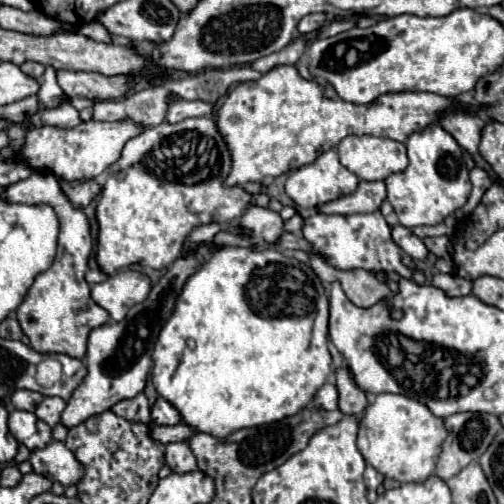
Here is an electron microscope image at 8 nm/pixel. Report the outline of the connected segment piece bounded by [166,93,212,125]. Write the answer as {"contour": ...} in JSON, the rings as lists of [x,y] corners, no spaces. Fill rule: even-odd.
{"contour":[[[170,93],[170,101],[168,101],[168,111],[166,111],[166,123],[180,123],[188,117],[204,117],[212,113],[212,103],[204,103],[204,101],[184,101],[184,99],[176,99],[174,93]]]}

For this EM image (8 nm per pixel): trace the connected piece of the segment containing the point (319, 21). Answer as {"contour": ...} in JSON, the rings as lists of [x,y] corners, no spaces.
{"contour":[[[310,13],[310,15],[306,15],[306,17],[300,19],[300,23],[298,23],[298,31],[300,31],[302,35],[306,35],[306,33],[314,33],[314,31],[322,29],[324,23],[326,23],[326,15],[324,15],[324,13]]]}

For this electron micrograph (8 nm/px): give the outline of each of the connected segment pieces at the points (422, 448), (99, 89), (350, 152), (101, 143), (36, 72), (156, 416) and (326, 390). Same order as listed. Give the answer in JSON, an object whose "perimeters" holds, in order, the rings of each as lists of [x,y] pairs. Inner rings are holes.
{"perimeters":[[[[382,393],[372,405],[366,407],[356,443],[366,463],[378,469],[384,477],[410,483],[424,481],[434,475],[438,449],[444,439],[446,429],[442,419],[434,417],[426,405],[404,395]]],[[[56,71],[56,79],[68,99],[86,97],[92,101],[120,99],[134,85],[132,77],[106,77],[86,71]]],[[[348,135],[340,141],[338,145],[338,155],[340,155],[340,163],[352,171],[354,175],[358,175],[364,181],[384,181],[388,175],[404,171],[408,167],[408,157],[406,157],[406,145],[394,139],[386,139],[386,137],[374,137],[374,135]]],[[[88,121],[72,129],[58,129],[50,125],[30,127],[26,131],[26,143],[16,155],[18,159],[26,161],[26,165],[34,171],[52,171],[56,177],[64,181],[86,181],[96,179],[104,169],[108,169],[120,157],[124,143],[136,137],[140,131],[142,127],[134,125],[132,121]]],[[[26,61],[22,67],[20,67],[28,77],[32,77],[32,79],[36,79],[36,81],[40,81],[42,79],[42,75],[44,75],[44,65],[42,63],[34,63],[34,61]]],[[[158,397],[156,403],[152,405],[152,423],[156,423],[156,425],[178,425],[180,421],[182,421],[182,417],[180,417],[178,409],[172,403],[168,403],[166,399]]],[[[324,383],[316,395],[314,395],[314,405],[318,409],[326,409],[326,411],[332,411],[338,407],[338,391],[336,391],[336,385],[332,383]]]]}

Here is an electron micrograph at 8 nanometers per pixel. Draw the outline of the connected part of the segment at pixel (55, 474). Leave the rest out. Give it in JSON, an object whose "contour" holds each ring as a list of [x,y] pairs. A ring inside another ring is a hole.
{"contour":[[[50,441],[44,449],[34,449],[28,461],[34,473],[58,481],[64,487],[78,483],[78,477],[82,477],[82,465],[78,465],[76,457],[60,441]]]}

